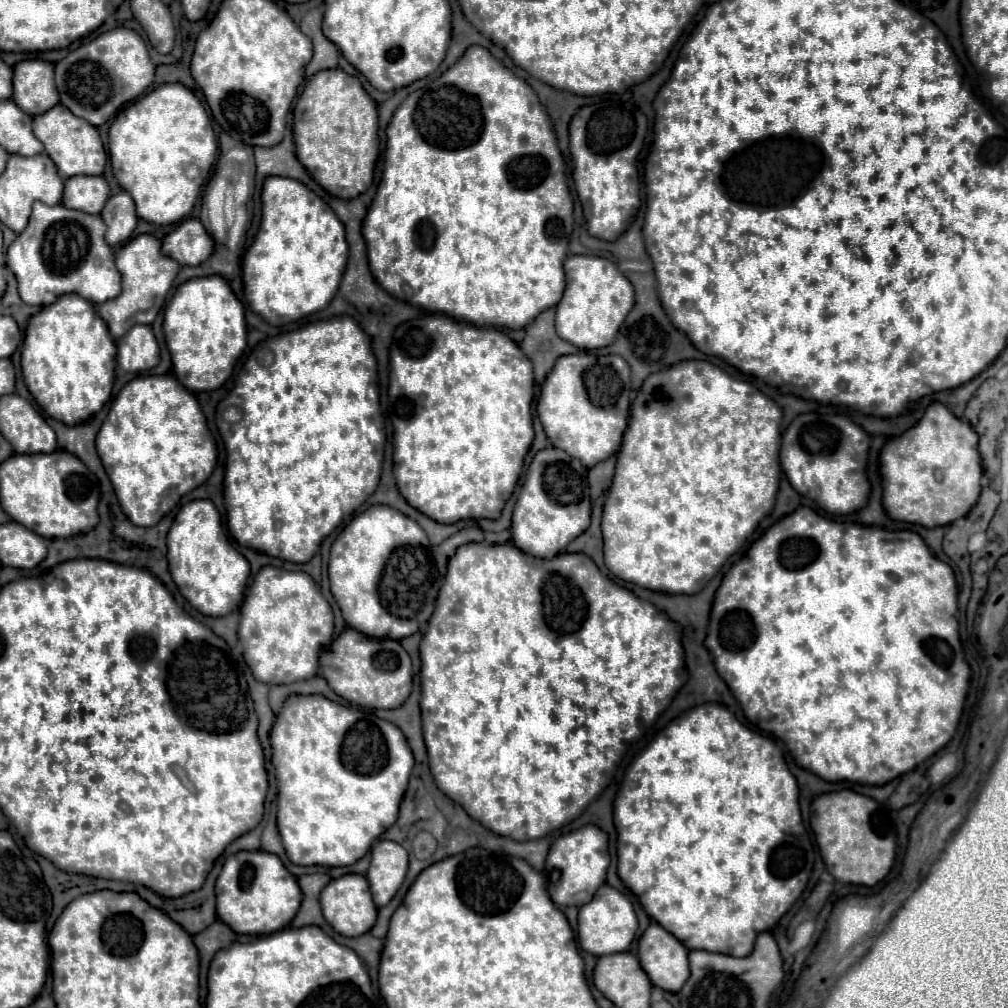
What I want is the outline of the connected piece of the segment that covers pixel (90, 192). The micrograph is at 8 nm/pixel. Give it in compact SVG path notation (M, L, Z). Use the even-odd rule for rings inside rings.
M71 177L65 181L63 205L83 213L99 215L109 197L109 185L103 177Z

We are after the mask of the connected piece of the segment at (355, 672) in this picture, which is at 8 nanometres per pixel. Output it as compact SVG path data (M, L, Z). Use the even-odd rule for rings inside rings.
M345 629L337 639L331 641L319 659L319 673L327 679L329 687L359 707L395 709L411 693L413 665L399 641L375 639L359 633L357 629Z

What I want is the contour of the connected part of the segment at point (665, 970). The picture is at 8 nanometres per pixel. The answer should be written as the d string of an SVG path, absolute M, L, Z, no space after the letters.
M651 923L639 939L639 961L655 987L677 993L689 977L687 947L659 923Z

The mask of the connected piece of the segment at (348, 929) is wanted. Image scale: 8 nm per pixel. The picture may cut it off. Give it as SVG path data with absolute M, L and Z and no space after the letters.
M343 875L333 879L321 893L321 909L329 925L345 937L359 937L367 933L377 921L377 907L371 901L371 889L365 875Z

